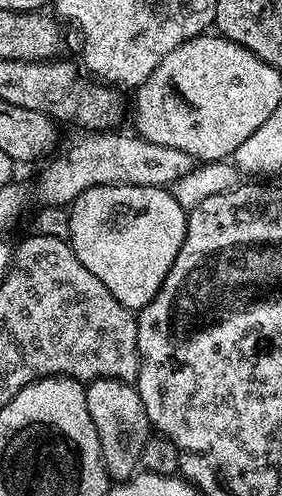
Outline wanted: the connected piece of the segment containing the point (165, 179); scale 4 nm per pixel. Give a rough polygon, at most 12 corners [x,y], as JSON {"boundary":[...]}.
{"boundary":[[87,134],[34,187],[65,208],[100,185],[166,187],[196,165],[171,146]]}

